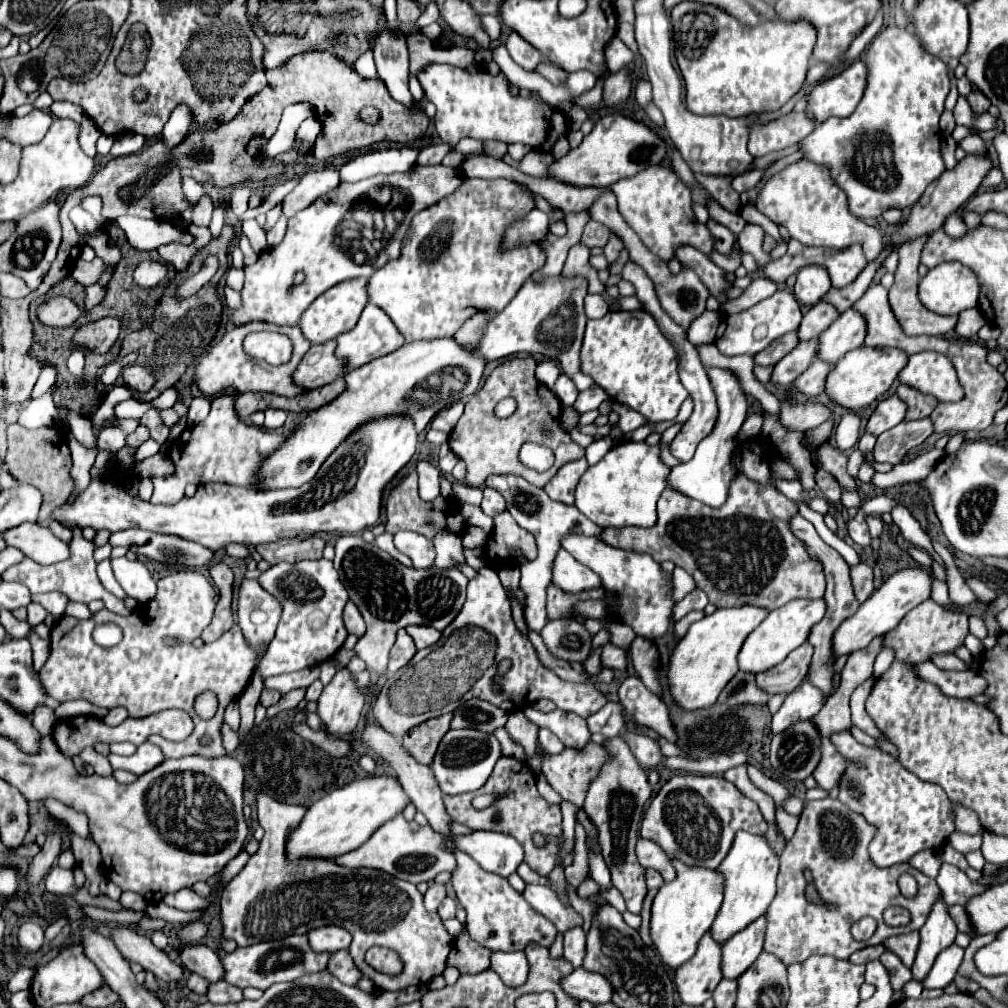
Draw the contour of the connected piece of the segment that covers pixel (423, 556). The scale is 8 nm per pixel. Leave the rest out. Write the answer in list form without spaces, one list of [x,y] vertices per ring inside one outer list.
[[[396,532],[394,546],[412,560],[414,568],[430,568],[434,564],[436,552],[432,540],[416,532]]]

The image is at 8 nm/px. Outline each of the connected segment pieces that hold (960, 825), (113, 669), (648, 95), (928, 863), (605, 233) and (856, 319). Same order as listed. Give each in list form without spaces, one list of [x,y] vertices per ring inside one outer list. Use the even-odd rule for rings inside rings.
[[[954,806],[954,812],[956,812],[956,828],[960,832],[966,832],[966,834],[980,834],[980,832],[984,832],[976,812],[972,812],[968,808],[962,808],[962,806]]]
[[[182,570],[158,580],[156,598],[152,598],[152,602],[138,604],[130,616],[112,614],[108,610],[96,612],[88,620],[78,620],[66,614],[60,616],[56,626],[50,630],[50,656],[44,668],[38,672],[44,692],[48,692],[50,698],[56,698],[58,702],[82,698],[108,710],[124,706],[132,718],[150,716],[152,712],[166,708],[180,708],[190,714],[196,726],[186,742],[170,742],[162,736],[152,736],[148,740],[160,746],[166,758],[184,758],[194,754],[206,758],[224,756],[224,710],[248,686],[258,664],[258,654],[248,646],[238,624],[234,624],[216,642],[202,644],[200,648],[190,646],[192,640],[200,638],[204,626],[210,624],[218,601],[216,597],[217,591],[206,576],[194,570]],[[98,622],[116,622],[124,630],[124,640],[114,648],[102,648],[94,644],[92,630]],[[164,636],[174,636],[182,644],[168,648],[162,644]],[[202,690],[214,690],[218,694],[220,706],[212,720],[202,720],[194,712],[194,698]],[[204,734],[212,736],[210,746],[200,746],[198,740]]]
[[[640,80],[636,86],[636,100],[642,108],[646,108],[652,102],[652,86],[648,80]]]
[[[924,850],[922,854],[916,854],[916,856],[910,860],[910,864],[912,864],[914,868],[918,868],[920,872],[924,872],[926,876],[936,878],[936,874],[938,874],[942,862],[940,862],[940,856],[938,856],[936,852]]]
[[[590,220],[590,222],[584,226],[582,242],[584,242],[588,248],[594,248],[594,246],[606,246],[608,236],[610,236],[610,230],[608,230],[604,224]]]
[[[850,308],[844,314],[840,314],[828,326],[828,330],[824,330],[824,334],[818,336],[816,358],[834,366],[840,358],[844,358],[844,354],[848,354],[854,348],[860,348],[864,344],[864,336],[864,318]]]

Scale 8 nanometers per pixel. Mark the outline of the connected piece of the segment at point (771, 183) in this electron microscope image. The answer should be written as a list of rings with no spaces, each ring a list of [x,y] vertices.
[[[812,160],[794,162],[784,170],[776,172],[774,176],[770,176],[764,182],[754,206],[774,224],[784,226],[790,232],[790,236],[802,242],[804,246],[824,246],[844,250],[850,244],[858,242],[862,244],[868,260],[876,258],[884,248],[880,230],[868,226],[862,218],[852,216],[852,212],[848,210],[848,198],[834,184],[830,168],[824,164],[816,164]]]

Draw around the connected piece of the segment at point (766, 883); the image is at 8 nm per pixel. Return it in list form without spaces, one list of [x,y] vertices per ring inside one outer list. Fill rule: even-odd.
[[[740,830],[734,838],[732,850],[724,862],[716,868],[724,876],[724,902],[712,924],[712,938],[718,944],[730,940],[736,932],[744,930],[750,922],[766,914],[772,898],[776,896],[776,874],[778,874],[778,856],[770,852],[770,846],[764,836],[752,836],[750,832]]]

